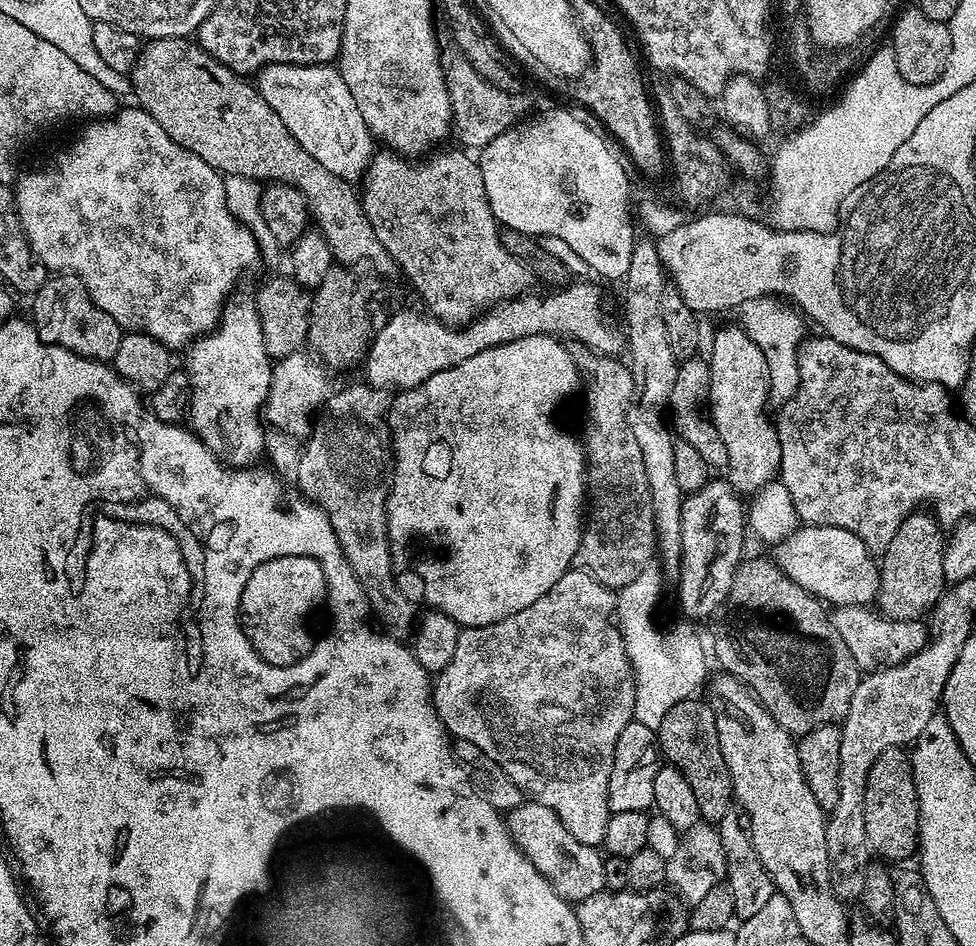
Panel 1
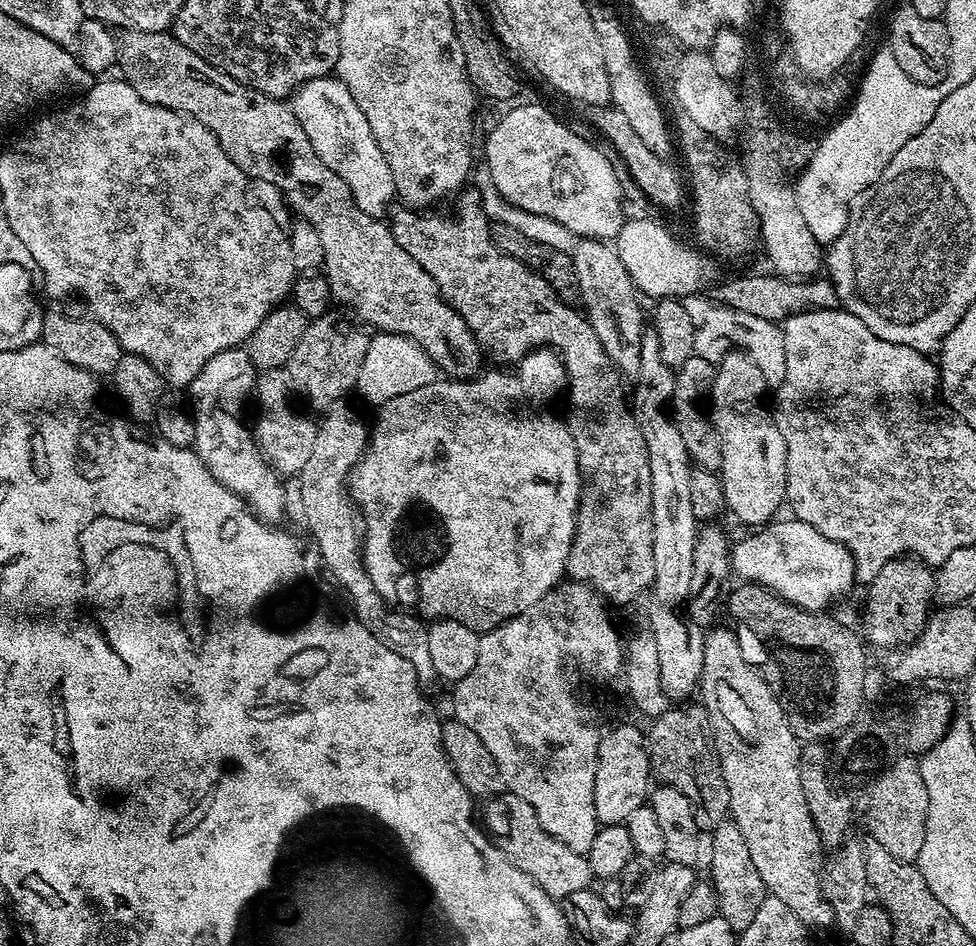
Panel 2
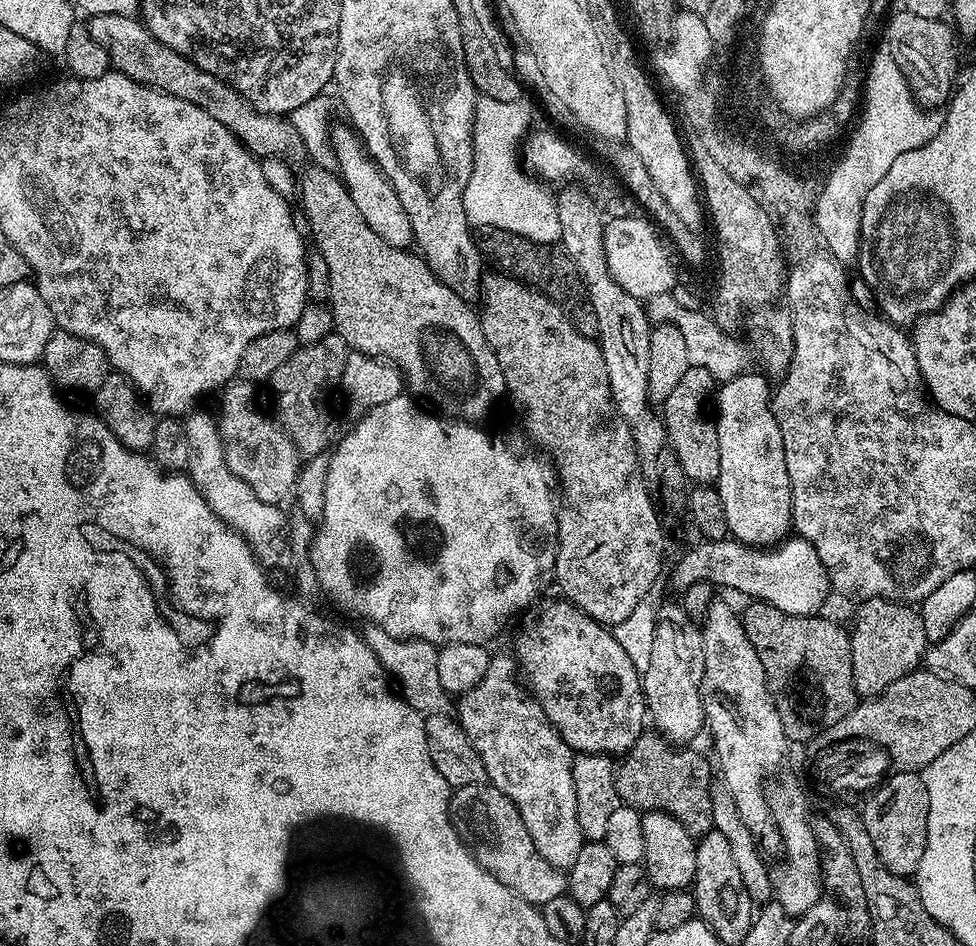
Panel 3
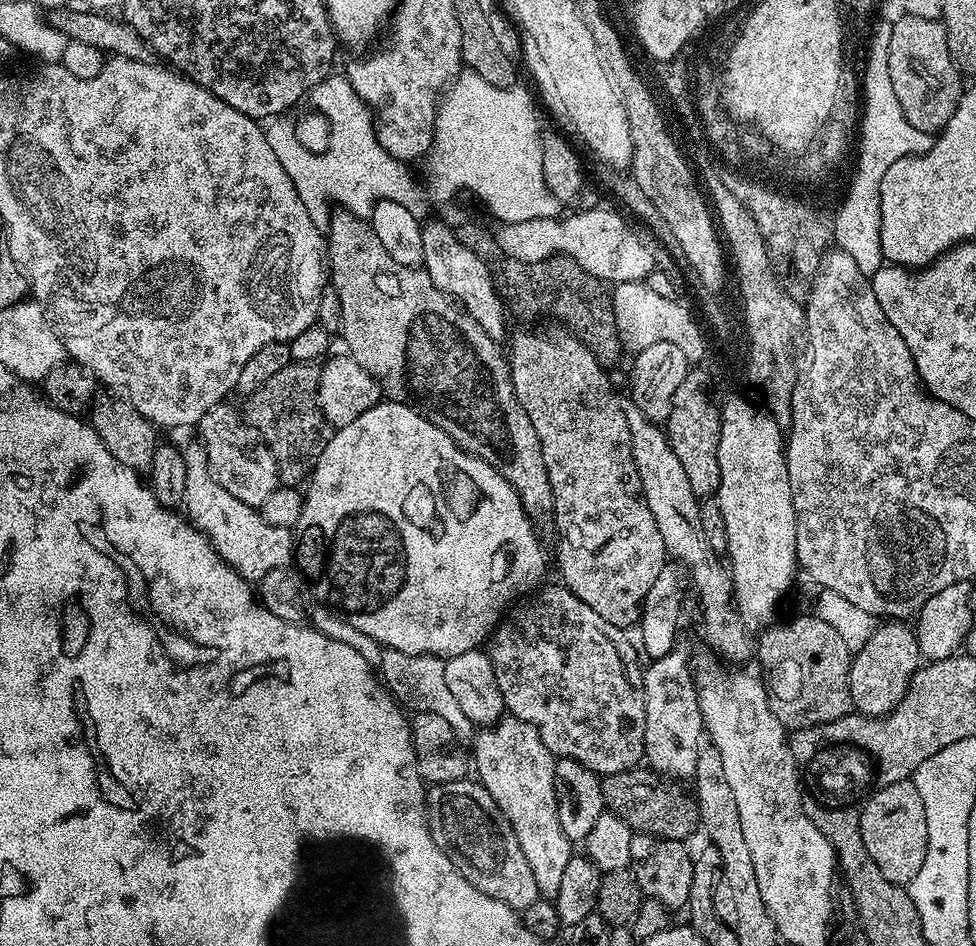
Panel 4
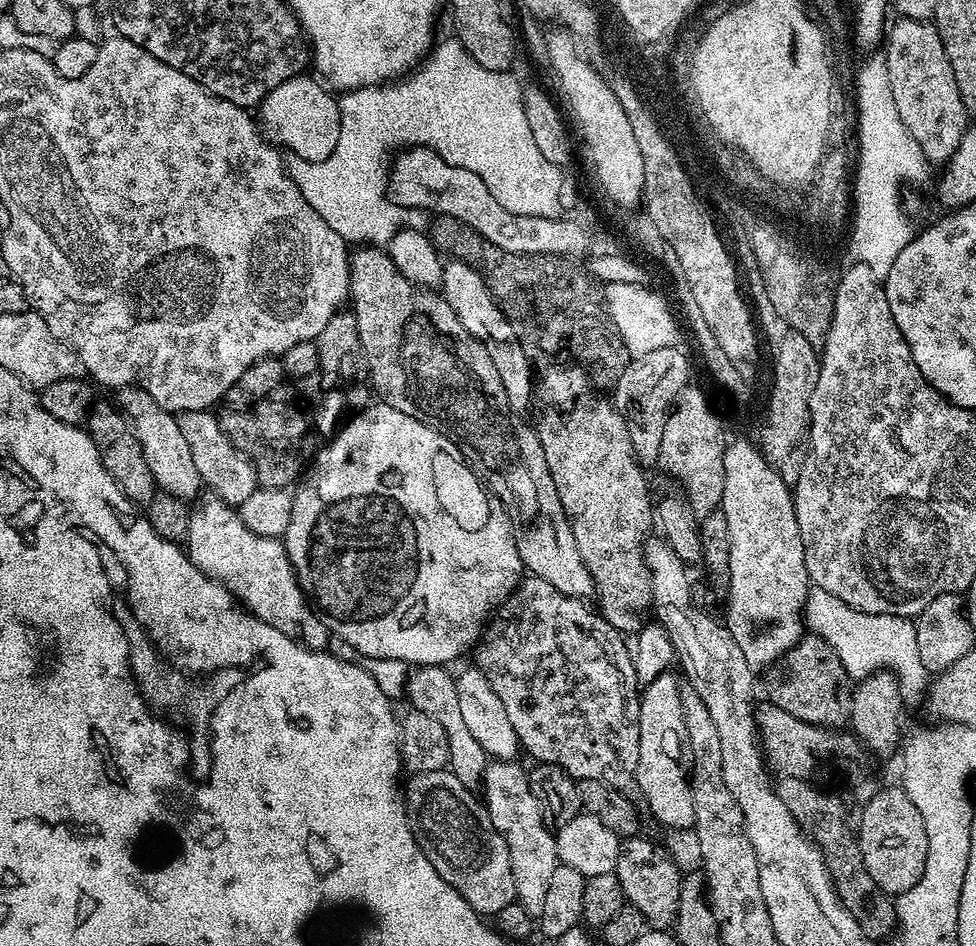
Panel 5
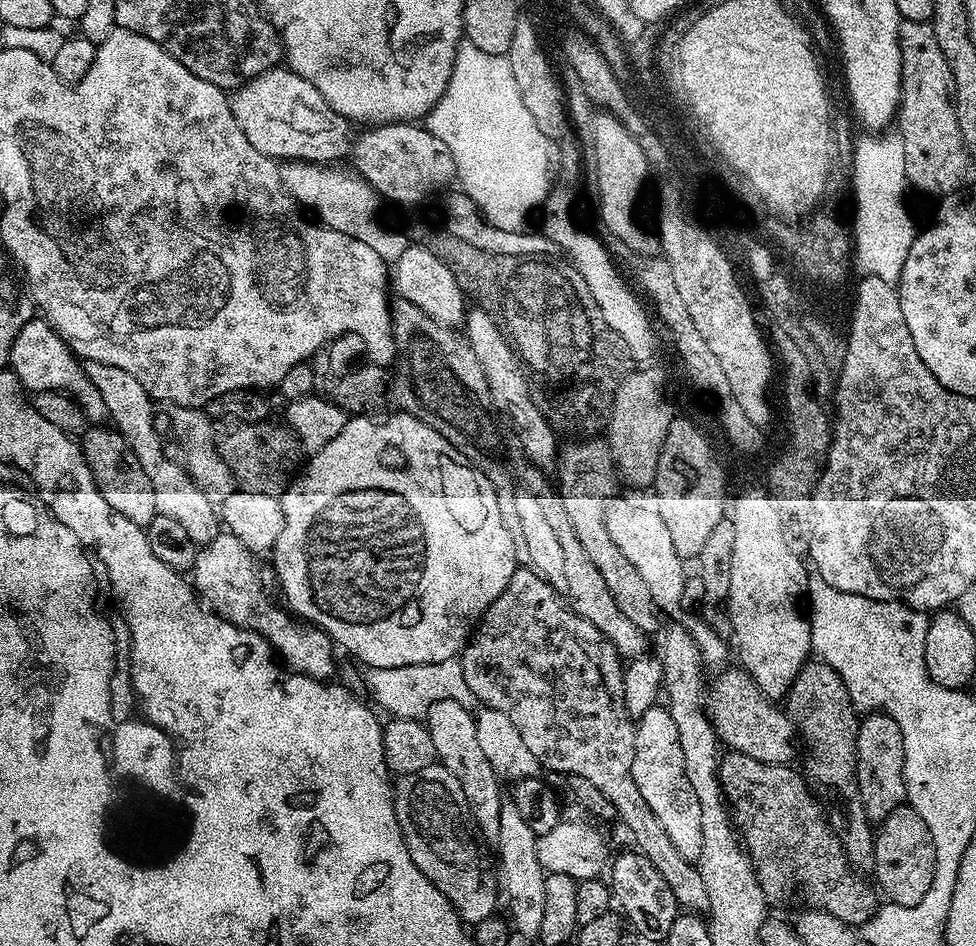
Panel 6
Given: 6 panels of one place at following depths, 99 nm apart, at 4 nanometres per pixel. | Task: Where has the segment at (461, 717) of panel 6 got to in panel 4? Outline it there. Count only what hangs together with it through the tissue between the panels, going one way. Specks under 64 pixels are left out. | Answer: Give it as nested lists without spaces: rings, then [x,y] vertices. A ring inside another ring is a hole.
[[[384,648],[380,654],[378,672],[381,677],[386,678],[386,687],[397,704],[408,710],[423,710],[438,714],[462,742],[473,739],[474,725],[470,718],[466,718],[466,714],[462,714],[454,694],[450,694],[450,686],[446,686],[446,666],[441,657],[402,654],[402,650]]]

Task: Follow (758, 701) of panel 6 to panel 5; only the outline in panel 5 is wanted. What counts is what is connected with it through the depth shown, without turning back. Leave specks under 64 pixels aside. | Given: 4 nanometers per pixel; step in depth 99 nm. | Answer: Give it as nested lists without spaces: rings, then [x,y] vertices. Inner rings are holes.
[[[764,702],[764,705],[755,709],[756,730],[760,737],[760,750],[764,754],[767,767],[780,771],[781,777],[793,776],[795,772],[808,772],[820,756],[852,756],[852,735],[848,730],[823,728],[810,722],[802,722],[794,718],[786,710],[776,704]]]

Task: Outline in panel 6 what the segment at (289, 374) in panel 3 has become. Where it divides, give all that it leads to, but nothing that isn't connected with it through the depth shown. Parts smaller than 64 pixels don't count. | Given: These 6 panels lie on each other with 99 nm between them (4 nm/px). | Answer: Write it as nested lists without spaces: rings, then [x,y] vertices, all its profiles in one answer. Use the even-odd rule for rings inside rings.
[[[272,423],[238,424],[228,430],[232,432],[219,437],[220,456],[226,462],[226,466],[230,466],[237,489],[241,492],[280,496],[294,479],[294,473],[301,463],[300,456],[302,457],[300,441],[296,439],[291,428],[283,423]]]

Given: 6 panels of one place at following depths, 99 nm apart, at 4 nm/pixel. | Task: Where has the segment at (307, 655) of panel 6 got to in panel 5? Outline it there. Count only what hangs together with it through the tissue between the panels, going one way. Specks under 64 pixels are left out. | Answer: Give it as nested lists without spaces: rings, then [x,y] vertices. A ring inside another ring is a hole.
[[[211,494],[205,495],[195,507],[188,518],[186,551],[190,562],[194,562],[202,574],[220,583],[241,608],[274,626],[274,630],[282,630],[282,634],[299,640],[306,648],[327,649],[328,627],[300,589],[283,539],[262,538],[262,534],[246,530],[239,511]]]

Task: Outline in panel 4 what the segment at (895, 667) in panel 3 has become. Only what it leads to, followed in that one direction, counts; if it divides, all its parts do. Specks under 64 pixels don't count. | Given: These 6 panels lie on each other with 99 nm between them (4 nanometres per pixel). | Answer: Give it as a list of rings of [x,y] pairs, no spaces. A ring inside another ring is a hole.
[[[904,622],[881,623],[870,634],[866,646],[854,653],[848,671],[852,707],[861,716],[888,716],[902,702],[910,678],[921,667],[915,631]]]

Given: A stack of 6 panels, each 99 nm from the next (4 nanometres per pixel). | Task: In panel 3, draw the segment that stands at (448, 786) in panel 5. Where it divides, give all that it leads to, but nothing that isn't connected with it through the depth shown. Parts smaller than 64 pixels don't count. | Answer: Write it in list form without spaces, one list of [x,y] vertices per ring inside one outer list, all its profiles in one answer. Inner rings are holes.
[[[493,784],[459,785],[451,793],[448,810],[456,832],[472,857],[526,903],[542,906],[550,902],[550,898],[565,895],[565,873],[550,866],[550,862],[538,854],[530,838],[530,830],[526,830],[526,822],[522,822],[522,814],[518,814],[518,806],[514,806],[514,802],[510,802],[510,798],[506,798],[506,794],[499,792]]]

